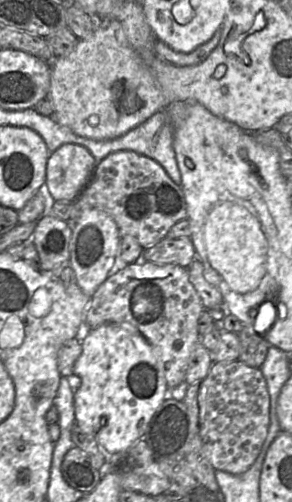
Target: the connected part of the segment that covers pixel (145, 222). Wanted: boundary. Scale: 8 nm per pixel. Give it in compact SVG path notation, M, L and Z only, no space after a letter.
M129 150L111 153L97 163L91 181L73 202L68 222L75 224L80 215L89 209L108 213L116 222L120 235L133 237L144 249L158 244L167 237L173 225L187 219L182 188L158 162Z

